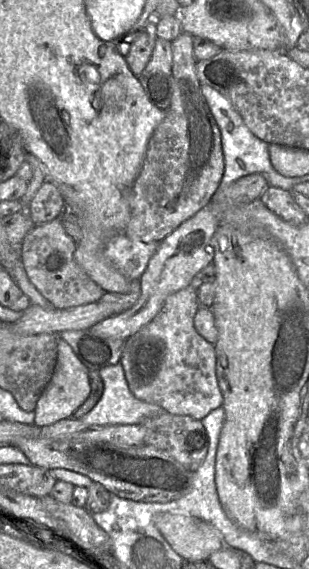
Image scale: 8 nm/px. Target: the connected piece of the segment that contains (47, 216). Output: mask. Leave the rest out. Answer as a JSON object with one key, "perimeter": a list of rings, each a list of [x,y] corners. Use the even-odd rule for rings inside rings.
{"perimeter":[[[46,180],[38,189],[29,205],[29,215],[35,225],[45,224],[59,218],[65,202],[57,186]]]}

